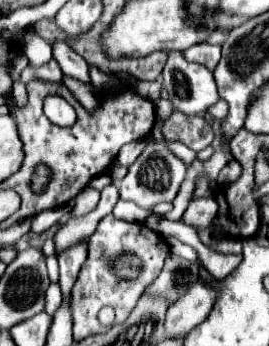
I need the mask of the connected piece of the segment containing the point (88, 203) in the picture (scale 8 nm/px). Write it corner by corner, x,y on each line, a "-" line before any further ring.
87,187
85,191
81,191
77,197
75,197
75,207
73,207
73,215
85,215
89,211
93,211
99,203
99,197
101,197
101,191
93,189
93,187

